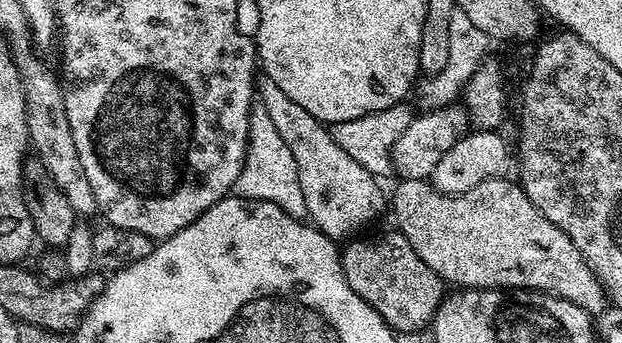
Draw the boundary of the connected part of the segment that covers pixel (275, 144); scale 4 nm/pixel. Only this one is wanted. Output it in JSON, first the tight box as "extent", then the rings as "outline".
{"extent":[233,103,307,220],"outline":[[[261,103],[255,104],[250,111],[246,158],[244,167],[234,184],[233,192],[244,199],[276,203],[276,207],[292,215],[292,219],[307,220],[304,195],[300,191],[300,179],[296,171],[296,159],[292,159],[292,151],[288,151],[288,143],[280,139],[268,111]]]}

